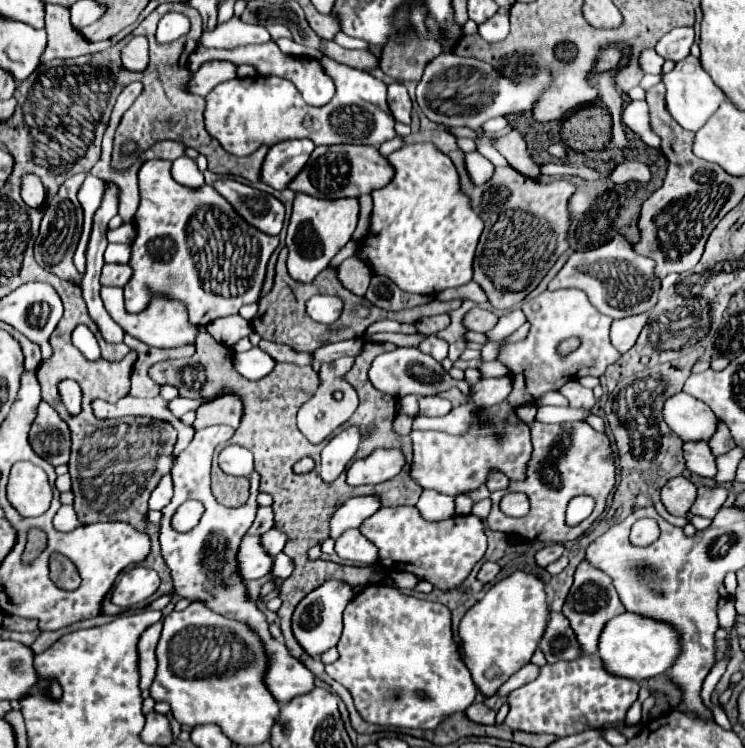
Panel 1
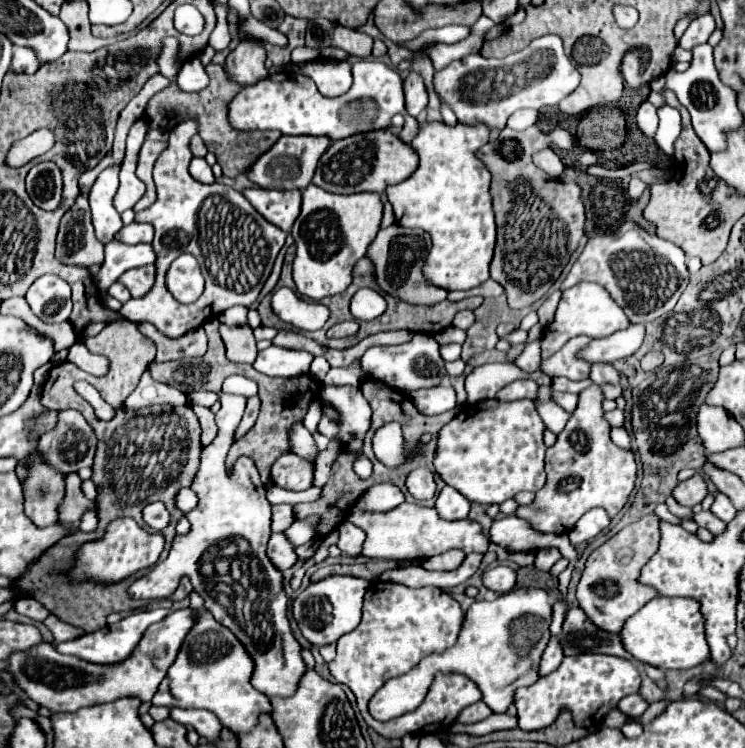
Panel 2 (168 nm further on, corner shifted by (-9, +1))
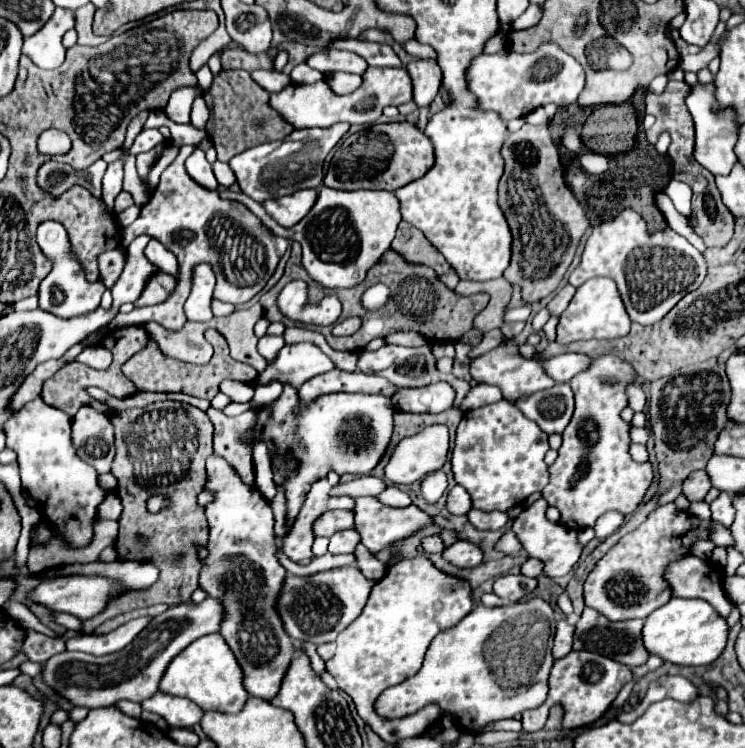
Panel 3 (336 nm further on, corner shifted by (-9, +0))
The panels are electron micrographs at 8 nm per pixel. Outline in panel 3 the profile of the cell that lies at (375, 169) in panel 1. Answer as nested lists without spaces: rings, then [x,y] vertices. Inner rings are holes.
[[[411,122],[371,124],[347,136],[333,152],[325,186],[337,190],[397,190],[425,176],[435,162],[433,144]]]

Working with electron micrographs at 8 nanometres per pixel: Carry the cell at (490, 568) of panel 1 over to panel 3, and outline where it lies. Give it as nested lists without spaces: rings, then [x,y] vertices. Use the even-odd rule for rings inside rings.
[[[505,574],[505,576],[499,576],[495,580],[493,592],[499,598],[505,598],[509,602],[519,602],[527,594],[531,594],[535,588],[537,588],[537,578],[527,578],[527,576],[521,576],[521,574],[517,574],[517,576]]]

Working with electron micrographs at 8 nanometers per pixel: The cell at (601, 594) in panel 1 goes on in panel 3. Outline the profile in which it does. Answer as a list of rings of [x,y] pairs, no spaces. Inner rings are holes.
[[[665,504],[649,514],[649,518],[633,532],[625,534],[593,568],[585,580],[585,604],[605,614],[609,620],[647,618],[653,610],[669,602],[673,592],[663,574],[669,562],[685,558],[699,540],[709,540],[711,520],[701,520],[689,512],[677,510],[677,506]]]

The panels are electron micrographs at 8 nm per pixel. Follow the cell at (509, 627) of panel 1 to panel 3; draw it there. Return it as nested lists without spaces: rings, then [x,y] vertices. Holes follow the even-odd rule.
[[[541,598],[499,608],[477,606],[457,626],[435,636],[415,676],[387,688],[377,698],[377,714],[401,718],[427,704],[437,704],[455,718],[457,728],[463,732],[477,732],[491,722],[515,718],[529,708],[541,706],[547,698],[553,636],[553,608]],[[489,642],[491,646],[487,646]],[[537,662],[541,662],[541,670],[537,670]],[[523,664],[527,664],[527,668],[523,668]],[[531,664],[533,668],[529,668]],[[533,670],[537,670],[537,674],[533,674]]]

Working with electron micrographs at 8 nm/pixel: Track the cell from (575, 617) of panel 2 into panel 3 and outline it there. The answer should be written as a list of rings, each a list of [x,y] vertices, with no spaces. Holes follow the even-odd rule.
[[[585,608],[583,616],[577,622],[575,628],[575,642],[573,648],[575,650],[583,650],[583,648],[591,648],[597,654],[609,656],[615,662],[621,662],[625,666],[639,666],[645,664],[649,658],[649,652],[643,646],[643,638],[641,638],[641,630],[643,630],[643,620],[623,620],[623,622],[611,622],[607,620],[603,614],[599,614],[593,608]],[[593,634],[593,640],[591,640]]]

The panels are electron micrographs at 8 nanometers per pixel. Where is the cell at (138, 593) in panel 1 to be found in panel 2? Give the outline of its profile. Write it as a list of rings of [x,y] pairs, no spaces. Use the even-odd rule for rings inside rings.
[[[221,395],[219,401],[221,409],[215,415],[219,433],[213,443],[203,447],[199,471],[191,483],[191,489],[199,497],[199,505],[185,513],[191,523],[191,531],[175,535],[169,557],[151,567],[147,575],[135,579],[129,585],[127,595],[131,599],[159,601],[171,597],[179,579],[187,575],[193,589],[205,599],[205,609],[209,609],[219,623],[229,627],[253,657],[253,687],[267,697],[291,697],[307,667],[299,653],[301,645],[295,641],[285,615],[287,597],[281,587],[283,577],[265,557],[265,545],[271,535],[271,505],[265,497],[265,485],[261,479],[241,481],[237,473],[227,475],[225,469],[225,455],[235,439],[247,399],[241,395]],[[241,555],[249,559],[255,557],[265,567],[221,567],[223,557],[233,559]]]

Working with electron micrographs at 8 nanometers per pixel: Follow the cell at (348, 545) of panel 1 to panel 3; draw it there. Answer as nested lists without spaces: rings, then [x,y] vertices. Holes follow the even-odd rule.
[[[341,530],[331,536],[329,552],[331,554],[351,554],[359,544],[359,534],[355,530]]]

